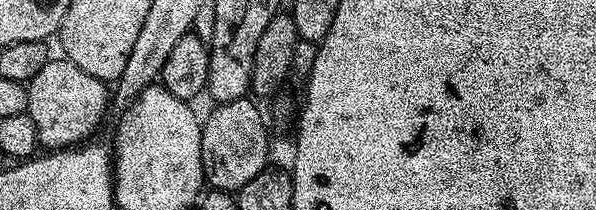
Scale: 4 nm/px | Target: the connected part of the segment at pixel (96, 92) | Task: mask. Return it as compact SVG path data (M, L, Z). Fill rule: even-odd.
M64 57L50 58L39 73L27 84L29 89L28 115L35 121L37 142L45 149L64 149L81 145L101 123L105 115L105 106L109 103L106 84L100 79L83 73L79 65L70 63Z

